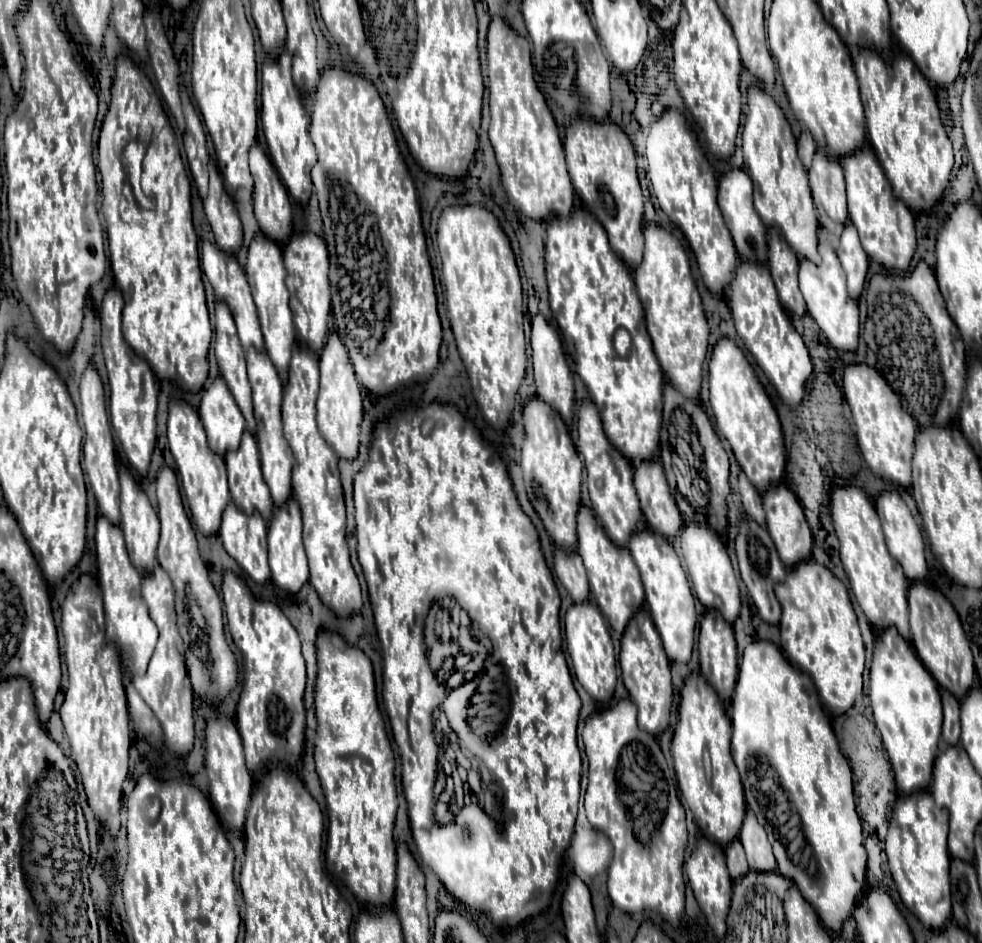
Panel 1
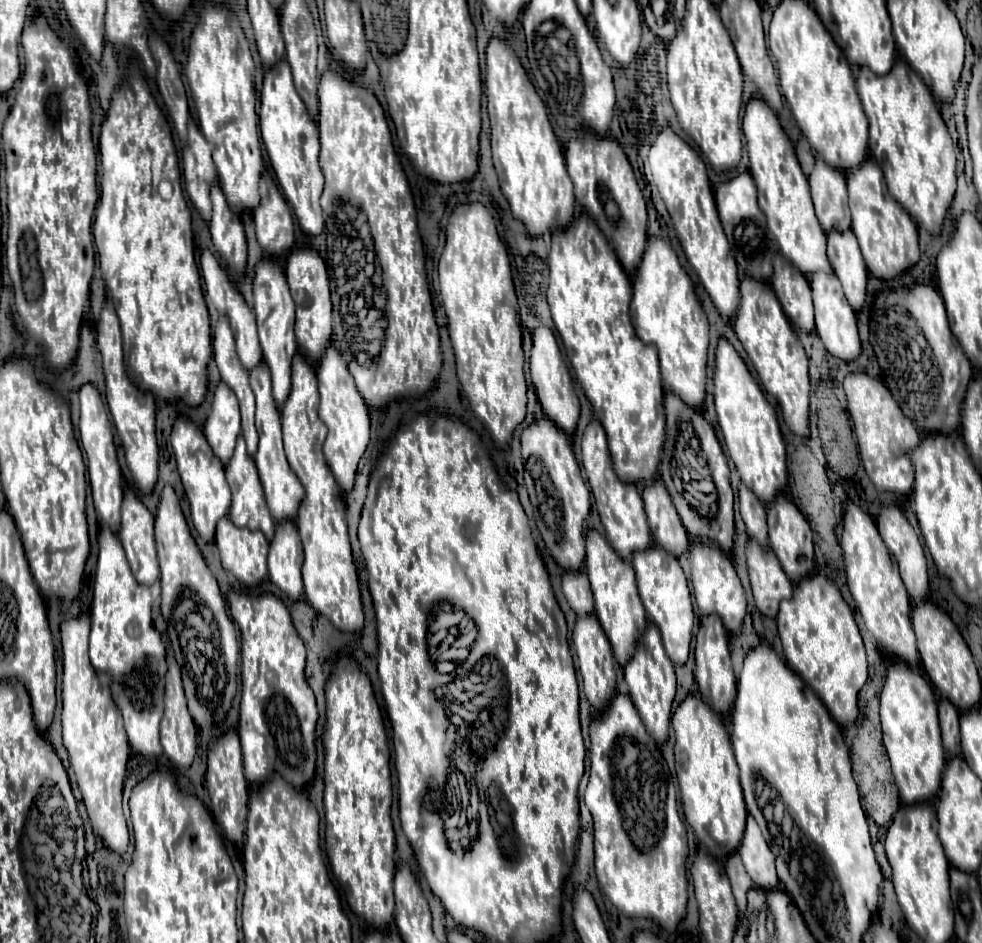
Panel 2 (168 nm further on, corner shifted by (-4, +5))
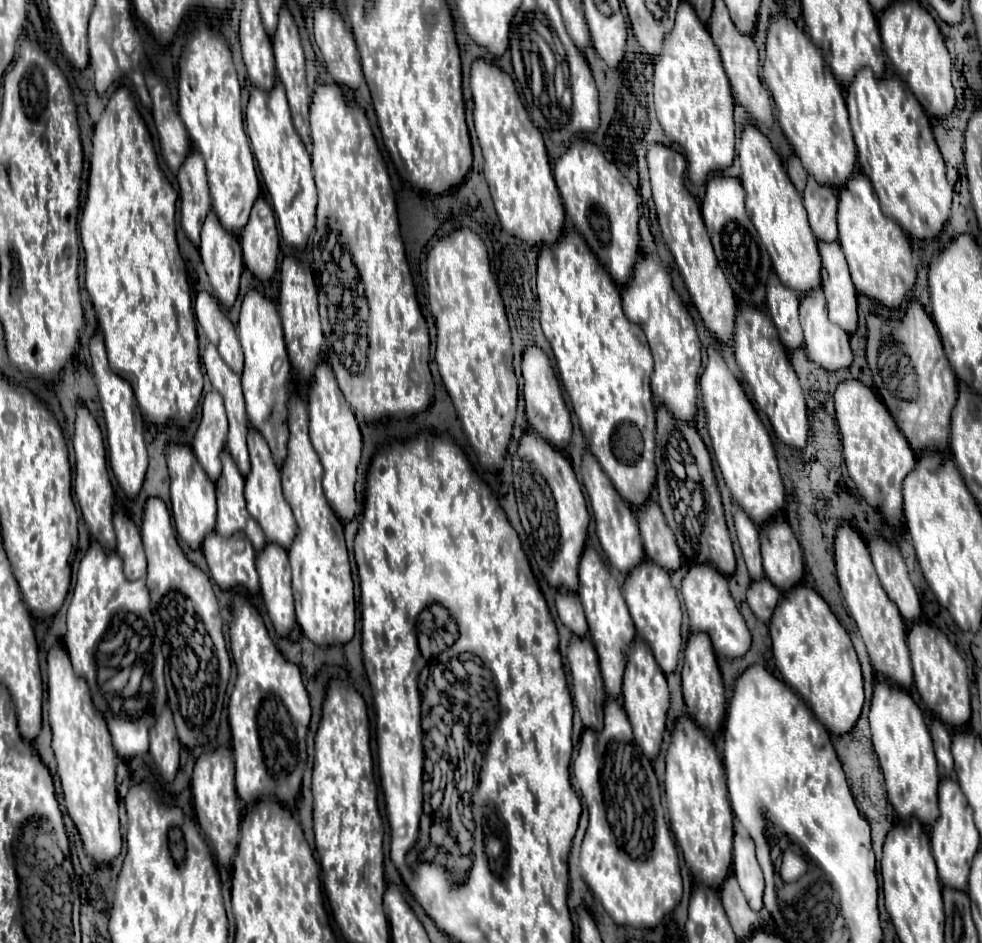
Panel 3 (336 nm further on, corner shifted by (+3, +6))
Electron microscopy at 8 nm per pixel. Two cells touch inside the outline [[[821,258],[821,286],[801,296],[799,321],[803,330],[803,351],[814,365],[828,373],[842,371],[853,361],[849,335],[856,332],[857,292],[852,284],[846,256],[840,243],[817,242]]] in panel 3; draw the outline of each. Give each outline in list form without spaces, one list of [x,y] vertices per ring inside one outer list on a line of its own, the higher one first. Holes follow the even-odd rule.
[[[837,241],[817,244],[821,258],[821,289],[824,292],[828,318],[847,335],[852,335],[858,324],[858,294],[852,284],[846,256]]]
[[[821,286],[814,289],[810,294],[801,296],[799,305],[799,321],[803,330],[803,351],[814,365],[828,373],[842,371],[849,367],[853,361],[853,353],[850,347],[849,335],[837,324],[828,318],[826,301]]]

